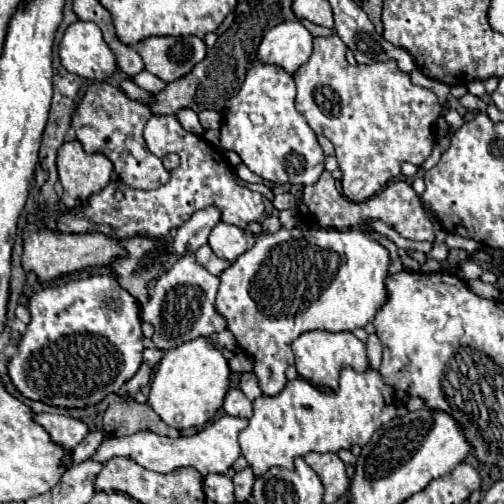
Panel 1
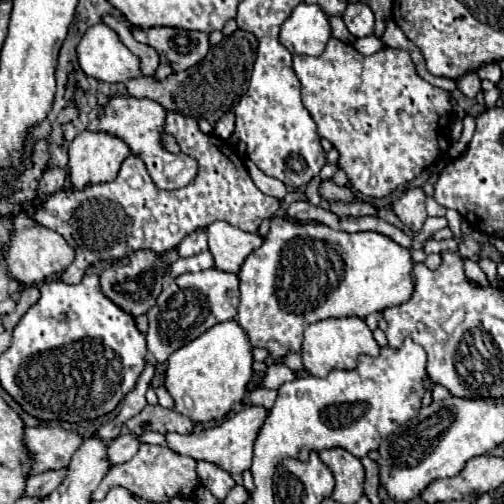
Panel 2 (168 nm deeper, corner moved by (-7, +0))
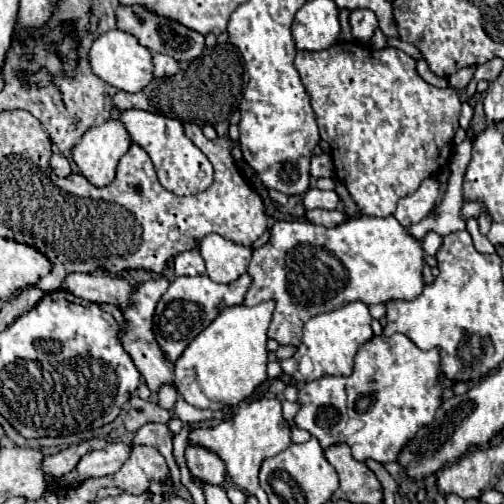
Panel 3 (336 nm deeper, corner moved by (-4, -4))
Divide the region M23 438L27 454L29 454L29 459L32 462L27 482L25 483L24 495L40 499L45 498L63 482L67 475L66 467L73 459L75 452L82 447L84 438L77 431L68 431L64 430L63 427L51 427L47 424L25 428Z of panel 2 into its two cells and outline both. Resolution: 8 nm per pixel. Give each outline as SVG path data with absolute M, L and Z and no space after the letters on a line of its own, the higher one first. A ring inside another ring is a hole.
M47 424L25 428L23 438L32 462L28 476L66 468L84 441L77 431Z
M61 468L60 470L48 470L48 472L36 476L28 476L24 495L40 499L45 498L45 496L49 496L51 492L54 492L55 488L59 487L66 475L67 468Z

